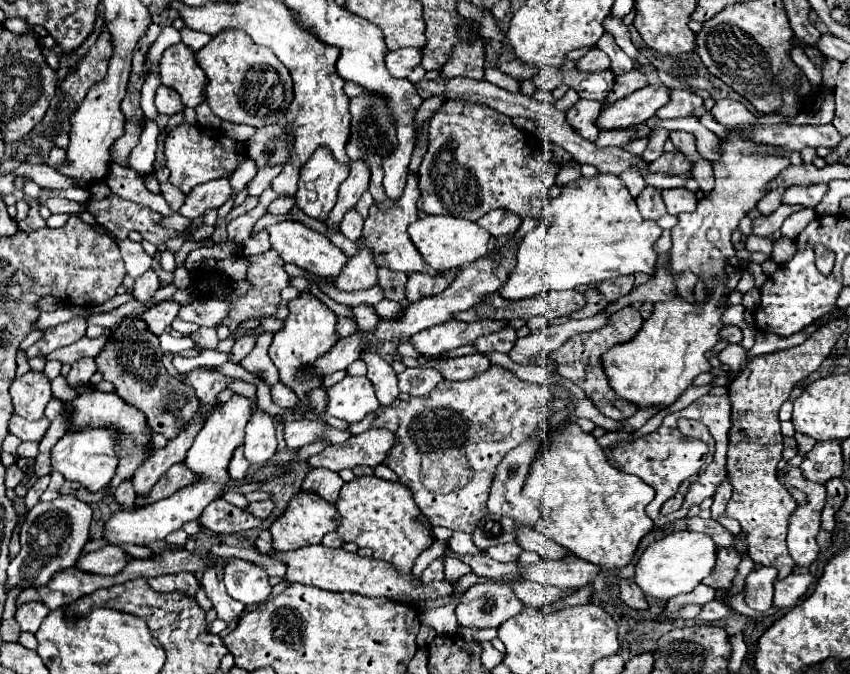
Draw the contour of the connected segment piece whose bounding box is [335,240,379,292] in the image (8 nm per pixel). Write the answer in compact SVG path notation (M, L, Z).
M357 240L359 252L349 258L345 264L341 276L337 276L335 284L339 290L351 292L351 290L365 290L377 284L377 262L373 260L373 254L369 254L369 248L365 248L363 240Z

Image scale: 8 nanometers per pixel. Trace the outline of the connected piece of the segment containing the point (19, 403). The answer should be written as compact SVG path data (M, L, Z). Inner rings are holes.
M29 370L11 384L11 398L15 412L27 420L39 420L47 402L53 398L51 382L45 372Z

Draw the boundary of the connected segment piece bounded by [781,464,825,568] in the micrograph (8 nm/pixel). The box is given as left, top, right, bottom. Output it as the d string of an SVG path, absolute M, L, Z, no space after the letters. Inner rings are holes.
M789 464L781 474L785 484L797 488L807 498L807 502L799 504L789 516L789 532L787 532L787 546L791 558L795 560L797 566L807 568L819 554L815 536L821 526L819 514L825 506L825 486L805 480L799 466Z

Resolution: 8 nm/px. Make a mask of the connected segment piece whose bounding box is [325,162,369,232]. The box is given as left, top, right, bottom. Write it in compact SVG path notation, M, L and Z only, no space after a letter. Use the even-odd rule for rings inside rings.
M351 162L349 178L339 186L339 196L333 212L329 212L329 224L325 224L331 232L339 232L339 224L345 216L345 210L355 208L357 200L369 186L369 168L363 162Z

